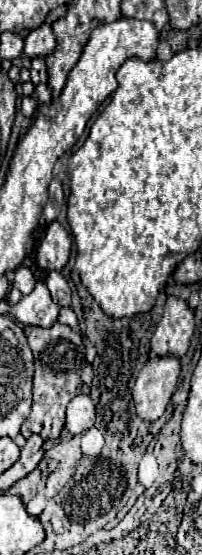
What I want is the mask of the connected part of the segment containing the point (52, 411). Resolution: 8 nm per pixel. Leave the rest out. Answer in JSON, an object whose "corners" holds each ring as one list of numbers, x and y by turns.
{"corners":[[54,323,48,329,42,327,24,327,28,345,34,353,34,397,32,397,32,413,22,425,22,435,28,439,30,435,40,435,42,439,58,439,64,429,64,413,68,403,80,395,82,391,82,367,84,367,84,343,82,335,68,329,66,325]]}

